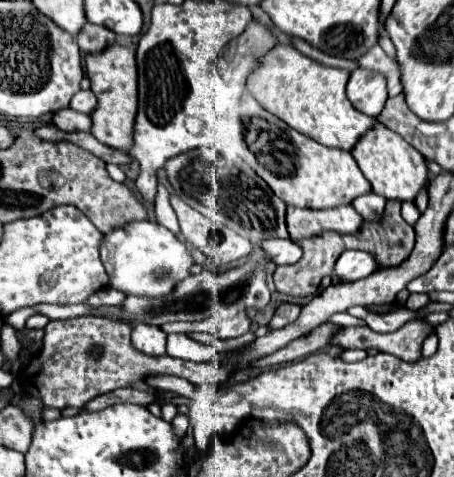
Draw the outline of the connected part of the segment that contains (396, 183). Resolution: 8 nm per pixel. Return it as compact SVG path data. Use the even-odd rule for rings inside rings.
M375 124L353 148L353 158L357 160L359 168L363 170L365 178L371 182L373 192L399 202L415 202L417 194L429 186L429 168L425 156L419 154L409 142L405 142L399 134L389 132L383 124Z

